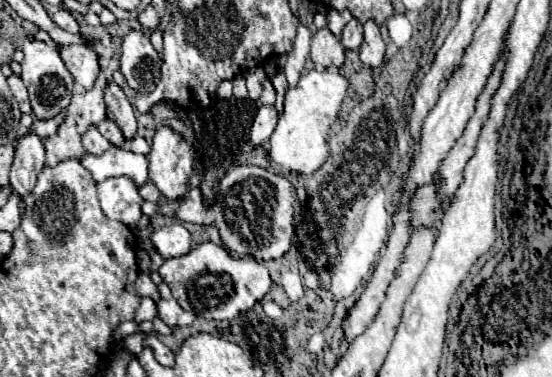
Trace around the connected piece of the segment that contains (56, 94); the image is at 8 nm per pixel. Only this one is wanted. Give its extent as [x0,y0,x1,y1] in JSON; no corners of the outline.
[22,37,74,119]

